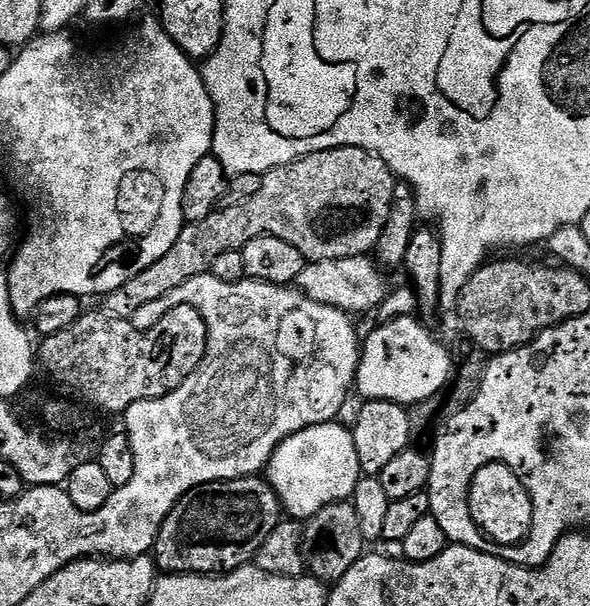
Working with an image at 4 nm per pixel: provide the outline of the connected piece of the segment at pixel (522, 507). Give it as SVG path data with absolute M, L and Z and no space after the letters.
M488 463L476 471L469 487L468 508L472 520L497 544L520 544L533 528L534 508L530 495L518 475L505 463Z

